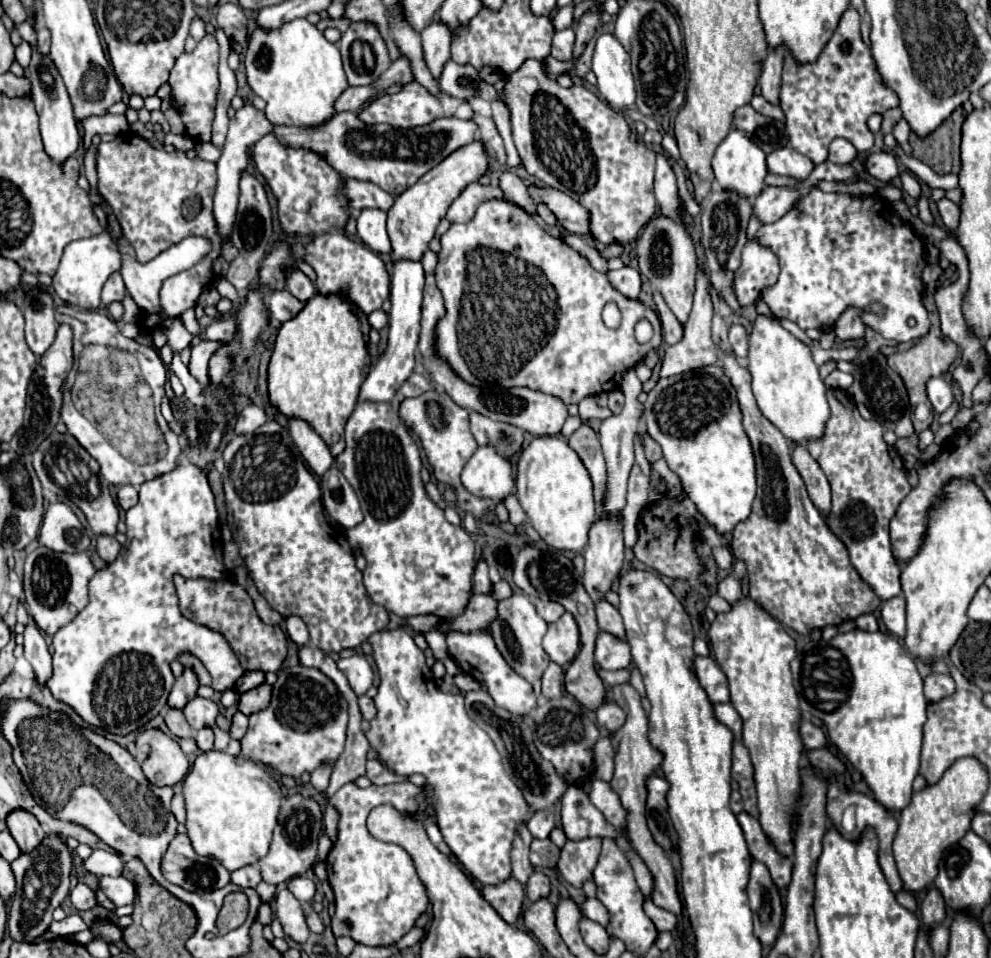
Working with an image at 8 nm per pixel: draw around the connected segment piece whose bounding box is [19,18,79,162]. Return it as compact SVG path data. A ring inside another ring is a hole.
M27 18L25 22L19 24L19 32L23 32L23 38L33 46L33 58L31 64L27 68L27 76L31 78L31 98L35 102L37 114L39 114L39 122L41 122L41 136L43 136L43 144L45 144L45 152L57 160L63 162L67 160L67 156L73 156L77 146L79 146L79 130L77 130L77 120L73 116L73 108L71 108L71 100L69 94L65 90L63 78L59 74L59 70L55 68L55 64L51 62L49 56L41 56L37 52L37 44L35 44L35 36L31 32L31 26L35 26L33 18Z

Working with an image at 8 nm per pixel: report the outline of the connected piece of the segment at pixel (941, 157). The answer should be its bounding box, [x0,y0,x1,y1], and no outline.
[909,108,963,174]

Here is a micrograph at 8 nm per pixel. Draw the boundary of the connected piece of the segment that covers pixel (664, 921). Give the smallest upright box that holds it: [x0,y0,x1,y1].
[643,896,677,932]

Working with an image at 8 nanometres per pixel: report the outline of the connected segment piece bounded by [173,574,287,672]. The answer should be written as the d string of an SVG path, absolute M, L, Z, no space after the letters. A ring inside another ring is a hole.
M175 576L175 588L179 596L179 606L185 618L211 628L225 636L231 650L237 654L243 670L261 670L261 672L277 672L287 656L287 636L279 626L265 624L253 606L251 596L239 586L233 578L223 580L207 580L207 578L183 578Z

